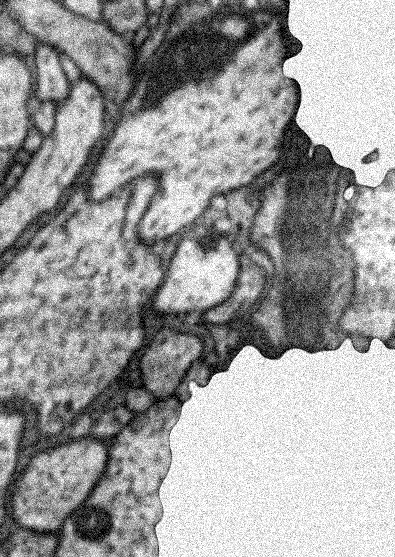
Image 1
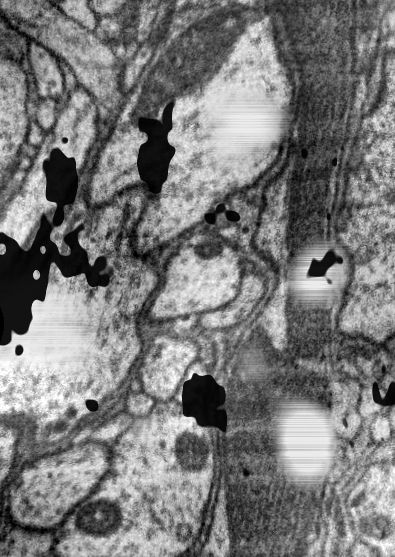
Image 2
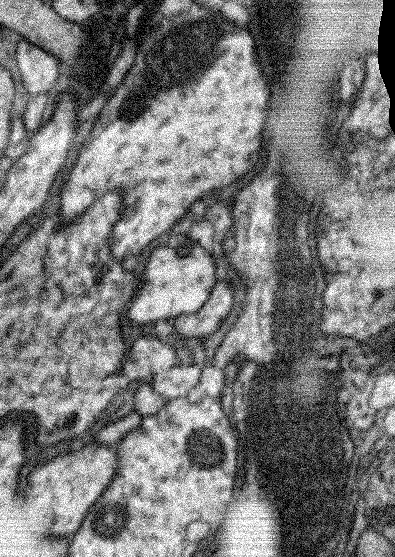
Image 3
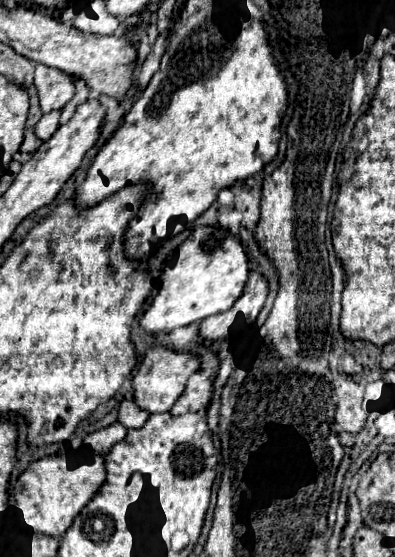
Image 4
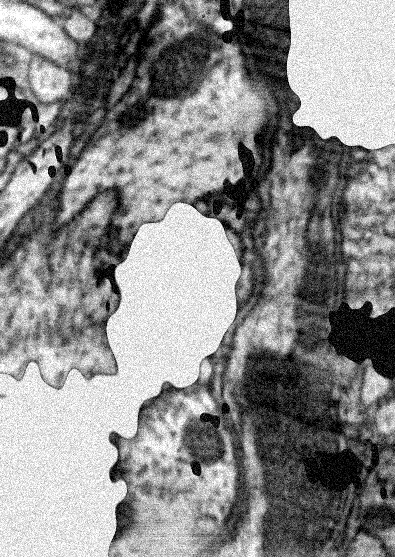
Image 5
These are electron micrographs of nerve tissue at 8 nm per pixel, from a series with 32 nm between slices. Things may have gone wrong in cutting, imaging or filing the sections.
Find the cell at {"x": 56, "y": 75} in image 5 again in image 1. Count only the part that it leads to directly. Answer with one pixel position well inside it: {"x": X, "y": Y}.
{"x": 53, "y": 85}

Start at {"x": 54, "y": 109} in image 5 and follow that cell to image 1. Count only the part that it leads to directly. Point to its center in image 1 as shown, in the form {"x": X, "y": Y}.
{"x": 44, "y": 119}

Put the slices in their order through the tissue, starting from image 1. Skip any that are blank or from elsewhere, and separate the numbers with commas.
1, 2, 4, 3, 5

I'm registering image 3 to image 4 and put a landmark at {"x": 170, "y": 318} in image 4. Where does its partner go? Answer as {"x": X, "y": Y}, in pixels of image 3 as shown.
{"x": 156, "y": 309}

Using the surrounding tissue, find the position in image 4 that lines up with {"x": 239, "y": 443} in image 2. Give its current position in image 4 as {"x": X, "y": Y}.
{"x": 245, "y": 444}

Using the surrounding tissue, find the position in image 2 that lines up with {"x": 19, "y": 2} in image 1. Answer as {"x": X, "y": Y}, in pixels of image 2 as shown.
{"x": 13, "y": 3}

